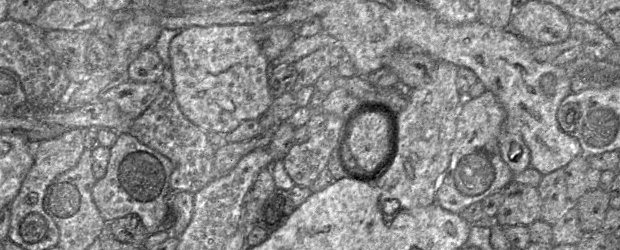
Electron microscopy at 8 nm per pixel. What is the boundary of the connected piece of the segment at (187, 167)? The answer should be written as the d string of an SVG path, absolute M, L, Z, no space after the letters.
M162 88L149 107L132 122L128 132L140 143L170 160L173 166L169 180L171 191L184 191L195 194L213 180L213 160L216 147L208 142L205 131L190 122L183 115L173 91Z

